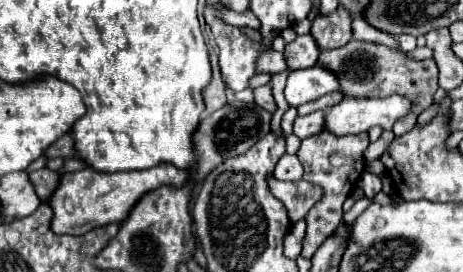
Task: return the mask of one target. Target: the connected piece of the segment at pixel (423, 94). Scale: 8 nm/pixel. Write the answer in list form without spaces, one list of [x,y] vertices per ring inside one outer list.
[[[354,39],[342,49],[322,51],[318,63],[322,63],[322,67],[330,67],[338,75],[342,83],[340,91],[348,97],[390,97],[394,93],[406,95],[408,99],[418,99],[418,115],[426,107],[430,107],[438,89],[438,67],[434,59],[416,61],[404,55],[400,49],[394,51],[384,45],[374,45],[366,41]]]

